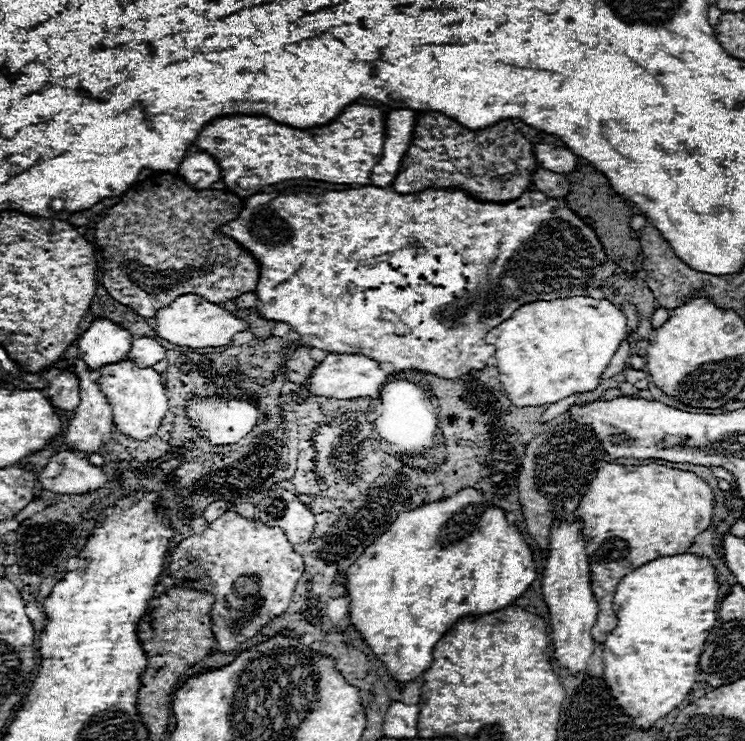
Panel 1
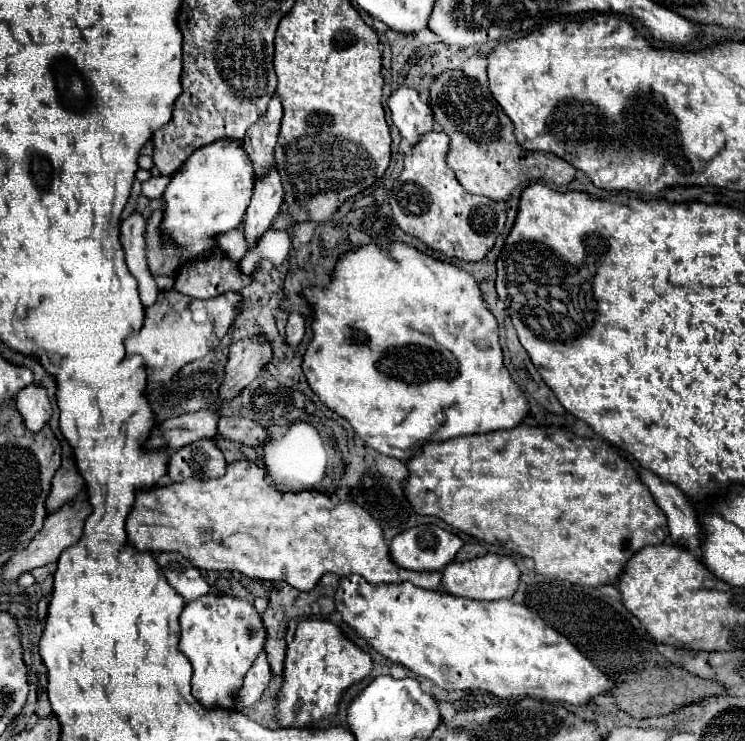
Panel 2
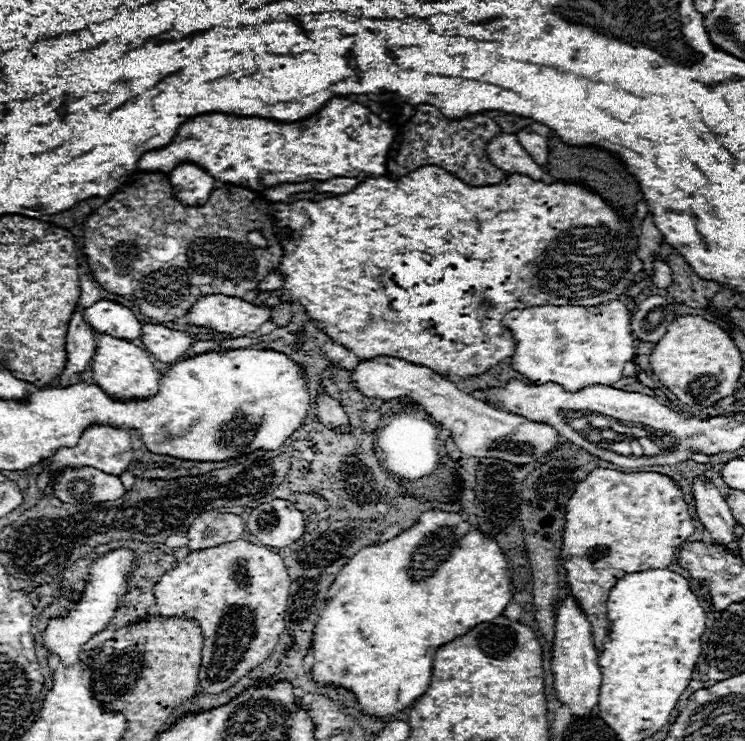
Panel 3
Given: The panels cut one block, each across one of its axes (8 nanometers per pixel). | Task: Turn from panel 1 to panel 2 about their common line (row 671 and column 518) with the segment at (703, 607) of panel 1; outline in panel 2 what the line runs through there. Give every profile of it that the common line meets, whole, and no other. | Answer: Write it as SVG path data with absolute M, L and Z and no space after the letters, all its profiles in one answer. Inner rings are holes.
M346 576L336 590L336 610L360 638L374 646L388 660L410 668L414 674L432 680L442 690L484 690L498 698L522 700L540 698L550 702L586 706L600 694L616 688L604 672L600 672L566 636L550 628L538 614L512 600L470 600L440 590L422 590L410 582L402 584L368 584L362 576Z

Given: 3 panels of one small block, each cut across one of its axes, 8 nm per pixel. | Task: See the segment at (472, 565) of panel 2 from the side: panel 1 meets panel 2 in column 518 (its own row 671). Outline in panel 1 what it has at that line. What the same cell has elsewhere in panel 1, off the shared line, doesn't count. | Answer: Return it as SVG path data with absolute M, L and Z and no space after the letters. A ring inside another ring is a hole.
M554 520L550 530L550 554L546 558L542 578L542 594L550 610L554 654L558 664L568 668L572 674L584 672L590 656L594 654L594 640L590 630L598 616L598 602L594 600L590 586L590 566L584 552L586 542L582 536L582 526L584 524L578 520Z

